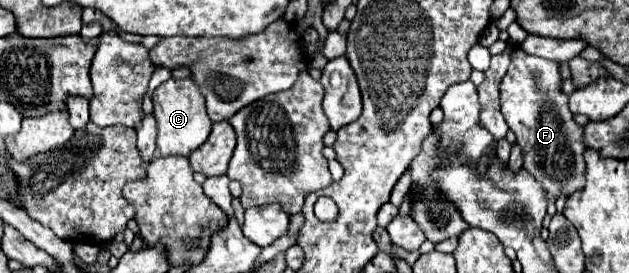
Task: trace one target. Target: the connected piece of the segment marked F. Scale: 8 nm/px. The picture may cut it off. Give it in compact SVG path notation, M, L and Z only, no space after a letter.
M520 47L512 51L506 77L500 83L500 105L506 123L516 133L516 143L524 155L524 169L542 185L548 203L558 197L570 197L586 183L584 127L574 121L568 109L568 95L562 91L560 65L536 55L524 53Z

